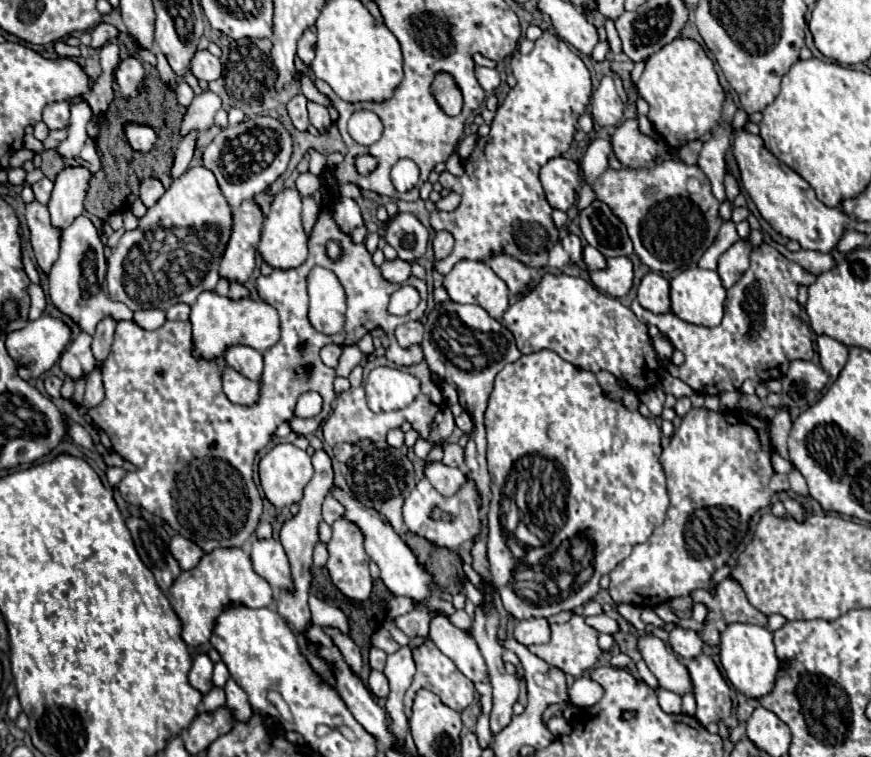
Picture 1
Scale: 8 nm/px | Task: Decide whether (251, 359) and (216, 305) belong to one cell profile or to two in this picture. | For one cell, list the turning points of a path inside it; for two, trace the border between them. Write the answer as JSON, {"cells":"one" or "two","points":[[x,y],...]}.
{"cells":"two","points":[[223,355],[224,351],[229,346],[237,344],[250,346],[251,348],[254,348],[255,350],[258,350],[260,353],[262,353]]}

